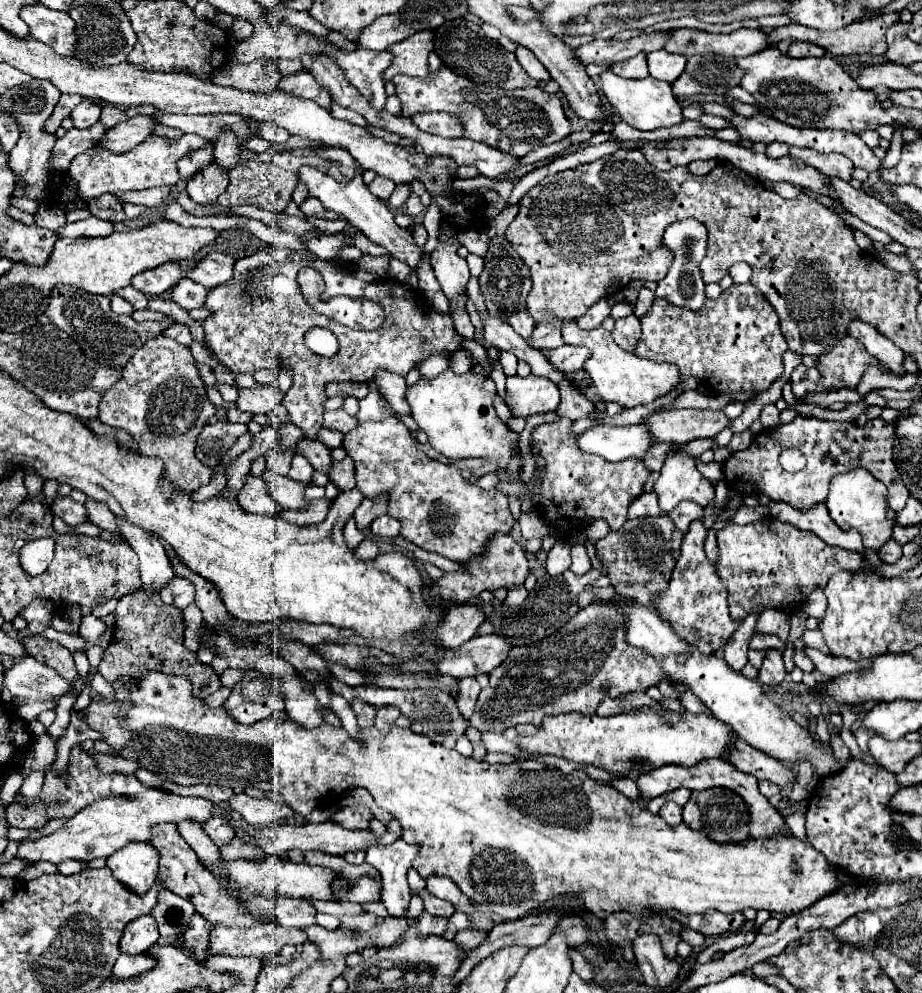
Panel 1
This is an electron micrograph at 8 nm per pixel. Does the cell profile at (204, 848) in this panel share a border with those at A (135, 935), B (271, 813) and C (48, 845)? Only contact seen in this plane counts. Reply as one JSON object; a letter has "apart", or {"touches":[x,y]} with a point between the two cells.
{"A":"apart","B":"apart","C":{"touches":[189,819]}}

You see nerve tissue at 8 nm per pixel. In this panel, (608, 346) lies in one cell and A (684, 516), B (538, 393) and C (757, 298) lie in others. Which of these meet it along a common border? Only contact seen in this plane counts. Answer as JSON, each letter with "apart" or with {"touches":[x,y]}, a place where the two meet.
{"A":"apart","B":"apart","C":{"touches":[661,362]}}

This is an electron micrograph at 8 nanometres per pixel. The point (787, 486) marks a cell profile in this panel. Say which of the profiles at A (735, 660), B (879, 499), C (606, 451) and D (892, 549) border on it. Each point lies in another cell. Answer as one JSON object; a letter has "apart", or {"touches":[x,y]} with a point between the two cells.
{"A":"apart","B":{"touches":[872,475]},"C":"apart","D":"apart"}

